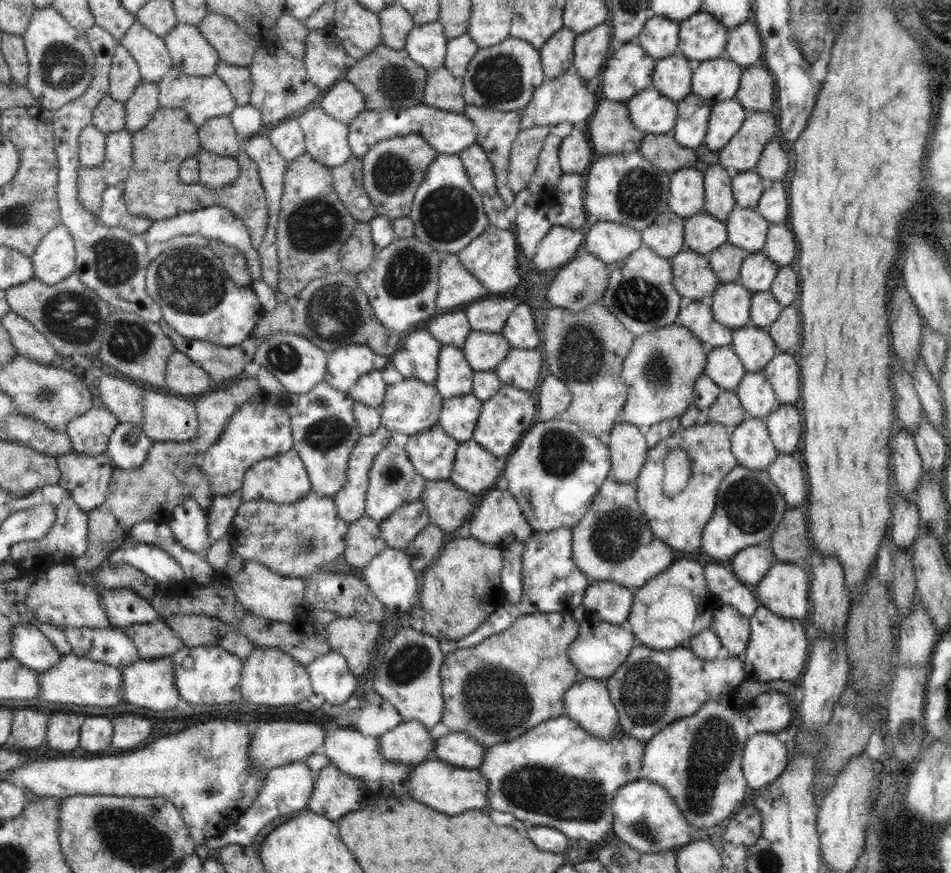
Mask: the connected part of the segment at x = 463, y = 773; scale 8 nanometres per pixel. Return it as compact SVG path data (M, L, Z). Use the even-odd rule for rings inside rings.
M434 756L411 768L407 784L410 790L416 790L418 802L442 814L454 816L464 810L483 810L487 804L487 783L478 770L454 767Z

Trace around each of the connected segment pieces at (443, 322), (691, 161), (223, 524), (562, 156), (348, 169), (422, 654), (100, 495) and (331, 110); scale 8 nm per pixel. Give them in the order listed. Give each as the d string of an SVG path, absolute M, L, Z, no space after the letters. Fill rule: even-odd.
M452 312L431 319L428 332L442 345L451 345L462 349L471 332L465 312Z
M645 133L638 151L668 175L680 168L690 168L696 164L694 149L678 144L671 134Z
M238 490L230 492L227 496L216 498L212 506L210 519L207 521L211 541L225 537L241 504L242 494Z
M574 127L559 146L559 165L566 174L584 175L592 162L592 150L582 127Z
M356 156L344 164L331 167L334 190L350 214L360 222L369 223L377 212L363 187L363 162Z
M412 627L401 628L382 656L382 663L372 680L372 688L396 708L404 721L418 720L430 731L441 722L443 714L442 677L439 672L444 659L445 654L437 638L416 632Z
M72 452L57 456L61 477L57 483L70 492L85 512L103 504L109 492L114 464L107 454L88 456Z
M345 78L329 88L324 97L319 98L317 105L328 115L347 125L365 109L364 95Z

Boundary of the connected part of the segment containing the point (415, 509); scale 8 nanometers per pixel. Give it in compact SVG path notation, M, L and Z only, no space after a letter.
M418 500L398 507L379 526L385 544L403 551L429 522L426 507Z

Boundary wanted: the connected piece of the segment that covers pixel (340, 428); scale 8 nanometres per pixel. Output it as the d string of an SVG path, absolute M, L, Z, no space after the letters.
M325 380L303 395L288 395L288 414L293 435L293 449L302 459L311 490L333 497L346 484L348 459L360 438L353 415L355 400L347 392L332 388Z

